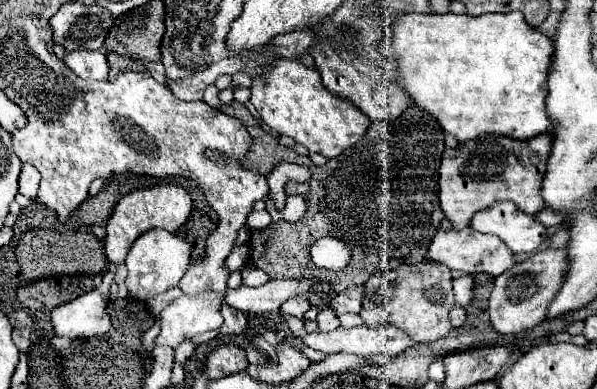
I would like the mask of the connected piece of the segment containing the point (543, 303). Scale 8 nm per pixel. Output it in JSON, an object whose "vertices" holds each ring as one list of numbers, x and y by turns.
{"vertices":[[545,248,531,254,527,260,515,264,515,268,495,278,495,288,489,296,489,316,495,330,515,334,543,322,545,312,549,310,549,300,557,296,557,288,561,288,561,280,565,280,567,270,567,248]]}

